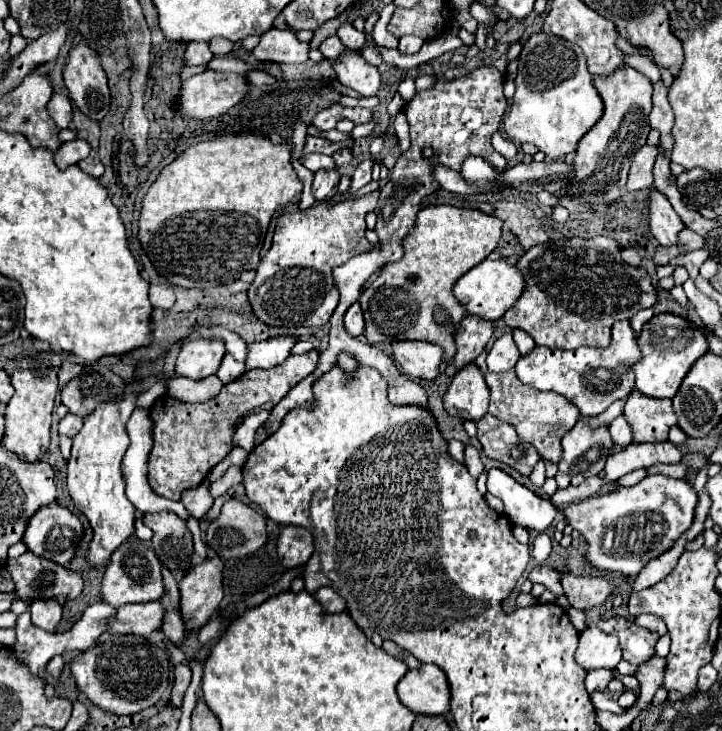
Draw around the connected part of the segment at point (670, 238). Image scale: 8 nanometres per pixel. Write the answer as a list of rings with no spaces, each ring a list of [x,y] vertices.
[[[655,185],[649,187],[649,227],[651,235],[661,245],[677,243],[677,233],[685,227],[669,199],[659,189],[655,189]]]

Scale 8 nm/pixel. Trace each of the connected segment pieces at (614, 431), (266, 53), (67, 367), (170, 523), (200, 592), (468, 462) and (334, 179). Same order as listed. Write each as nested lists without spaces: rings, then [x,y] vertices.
[[[619,415],[619,417],[611,423],[609,433],[611,433],[611,439],[613,439],[613,443],[615,443],[617,447],[627,447],[627,445],[631,445],[631,443],[633,443],[631,429],[627,427],[627,423],[625,423],[625,417],[623,417],[623,415]]]
[[[271,29],[259,45],[251,51],[257,61],[279,61],[279,63],[305,63],[309,59],[309,45],[297,41],[293,31]]]
[[[61,363],[61,371],[59,371],[59,387],[63,387],[67,381],[71,381],[79,371],[81,371],[81,365],[77,365],[77,363]]]
[[[171,511],[145,513],[143,521],[153,529],[153,549],[171,573],[187,573],[191,569],[193,539],[185,521]]]
[[[213,557],[193,567],[179,581],[179,591],[181,591],[179,607],[187,633],[201,629],[219,609],[219,603],[223,599],[221,571],[223,571],[223,561],[219,557]]]
[[[473,445],[465,447],[465,467],[471,473],[471,477],[475,477],[475,479],[485,471],[485,467],[483,467],[483,463],[479,459],[479,451]]]
[[[331,169],[331,171],[317,171],[315,173],[315,181],[313,181],[313,197],[317,201],[329,201],[335,193],[337,193],[337,183],[339,183],[339,173],[337,169]]]

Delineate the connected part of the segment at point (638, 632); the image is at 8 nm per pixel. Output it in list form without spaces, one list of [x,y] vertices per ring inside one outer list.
[[[615,615],[607,621],[599,621],[597,627],[609,635],[619,637],[619,645],[621,645],[625,661],[639,665],[653,657],[653,645],[659,639],[659,635],[643,627],[637,627],[633,621],[627,621],[625,617]]]

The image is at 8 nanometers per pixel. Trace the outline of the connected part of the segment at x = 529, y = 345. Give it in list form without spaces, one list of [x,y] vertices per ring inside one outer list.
[[[513,329],[513,339],[515,339],[521,353],[529,353],[535,347],[535,341],[521,329]]]

